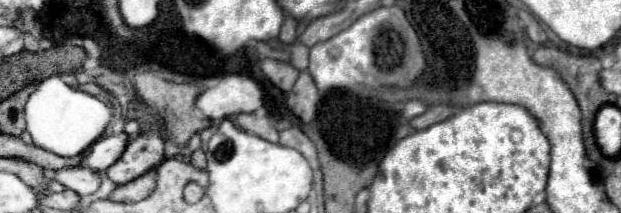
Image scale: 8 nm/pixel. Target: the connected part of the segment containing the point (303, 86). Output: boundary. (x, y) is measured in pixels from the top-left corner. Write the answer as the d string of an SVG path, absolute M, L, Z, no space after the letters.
M302 72L300 78L296 80L292 92L288 94L286 104L304 124L308 124L316 118L318 102L320 102L320 94L316 90L316 84L314 84L312 76L308 72Z

